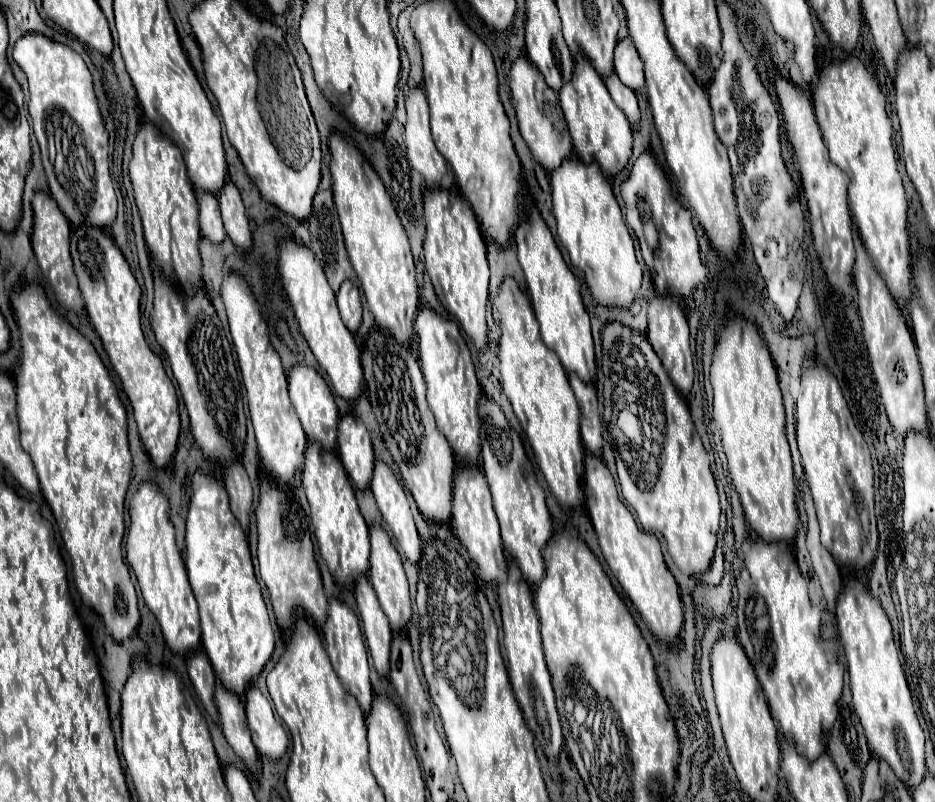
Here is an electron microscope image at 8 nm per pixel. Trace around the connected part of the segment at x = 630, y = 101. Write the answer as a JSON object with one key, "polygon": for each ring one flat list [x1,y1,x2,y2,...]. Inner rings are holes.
{"polygon":[[615,73,605,77,605,85,607,85,613,101,617,103,617,107,621,107,625,111,627,119,631,121,631,125,635,125,639,121,639,105,637,105,635,93,629,87,625,87]]}

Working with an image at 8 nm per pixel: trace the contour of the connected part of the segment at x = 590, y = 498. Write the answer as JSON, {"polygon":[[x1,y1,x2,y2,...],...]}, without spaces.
{"polygon":[[585,451,584,470,583,483,587,497,587,511,597,531,599,545,609,569,613,571,613,575,629,595,631,603,635,605,635,609,639,611,651,633,659,641,671,645,677,643,679,631,683,627,683,603,679,597,677,581,665,565,659,539,645,535,645,531,639,529,631,511,619,499,615,479,607,469,607,465,603,463,603,459]]}

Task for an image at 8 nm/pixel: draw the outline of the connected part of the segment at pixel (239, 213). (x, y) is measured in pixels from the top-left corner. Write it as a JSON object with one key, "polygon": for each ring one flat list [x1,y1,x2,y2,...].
{"polygon":[[227,181,223,189,219,191,219,205,221,205,221,215,225,223,227,235,233,239,237,247,251,249,251,229,249,229,249,219,245,215,243,199,239,189,235,187,233,181]]}

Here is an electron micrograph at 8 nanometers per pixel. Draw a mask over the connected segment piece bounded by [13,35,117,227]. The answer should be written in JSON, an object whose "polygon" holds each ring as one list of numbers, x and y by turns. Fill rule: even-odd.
{"polygon":[[23,35,13,47,13,59,27,75,29,117,41,147,41,159,53,199,59,203,59,209,65,213,65,217,75,225,111,227,117,215,117,195,109,175,107,131,99,113,93,79,85,61,71,47,55,43,45,35]]}

